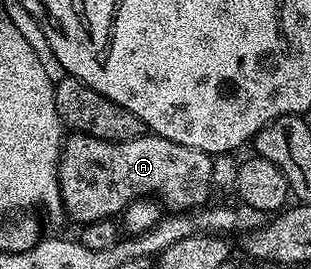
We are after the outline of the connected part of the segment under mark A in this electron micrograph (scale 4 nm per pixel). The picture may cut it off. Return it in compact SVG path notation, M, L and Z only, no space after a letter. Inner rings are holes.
M73 132L60 150L60 198L64 213L79 223L97 221L103 217L115 218L123 214L132 201L155 199L168 211L199 209L209 204L208 192L213 192L213 154L198 151L198 147L182 147L165 137L145 135L129 141L107 141L85 133Z

